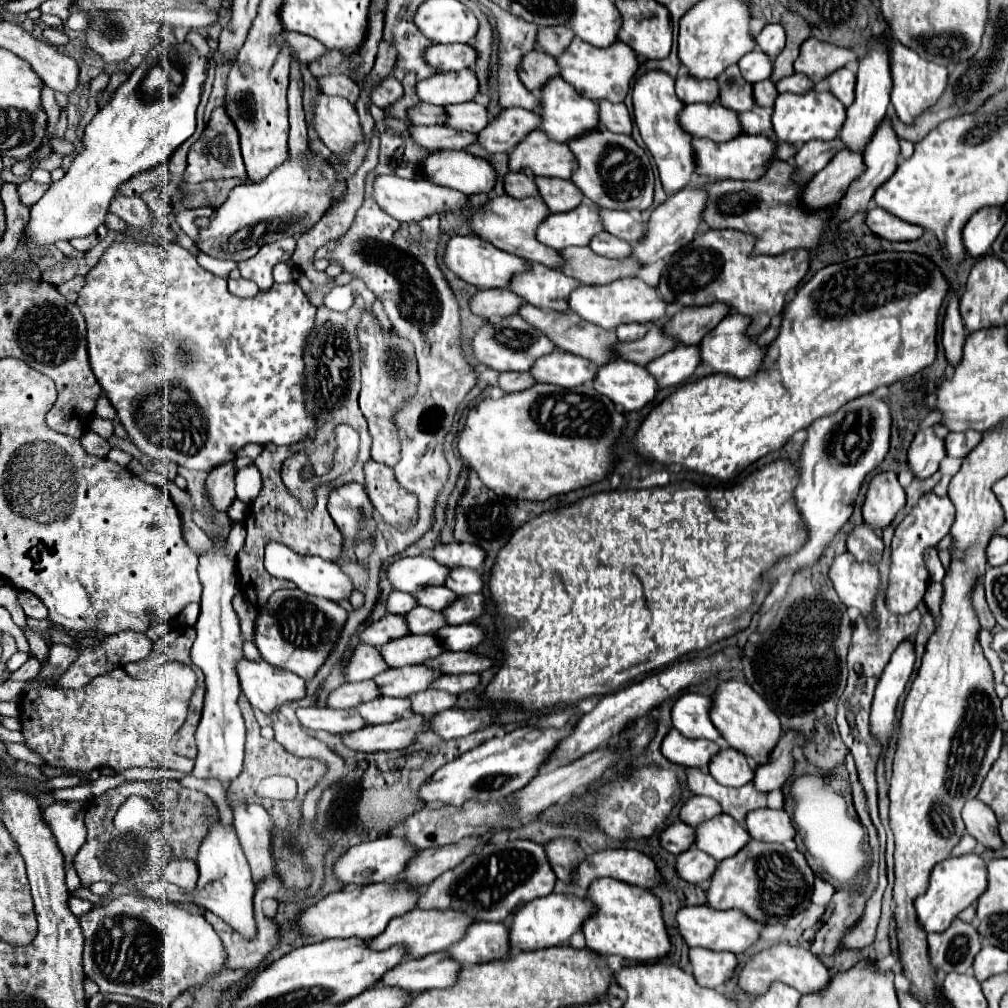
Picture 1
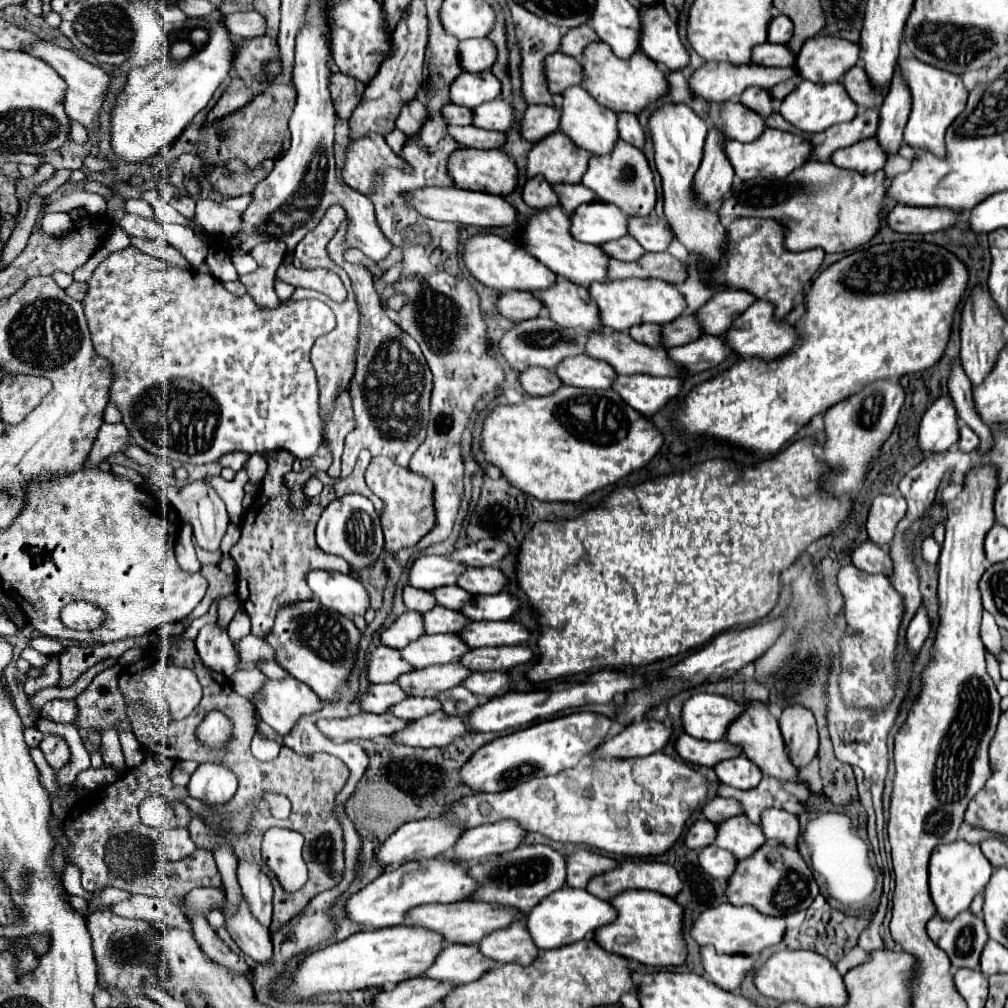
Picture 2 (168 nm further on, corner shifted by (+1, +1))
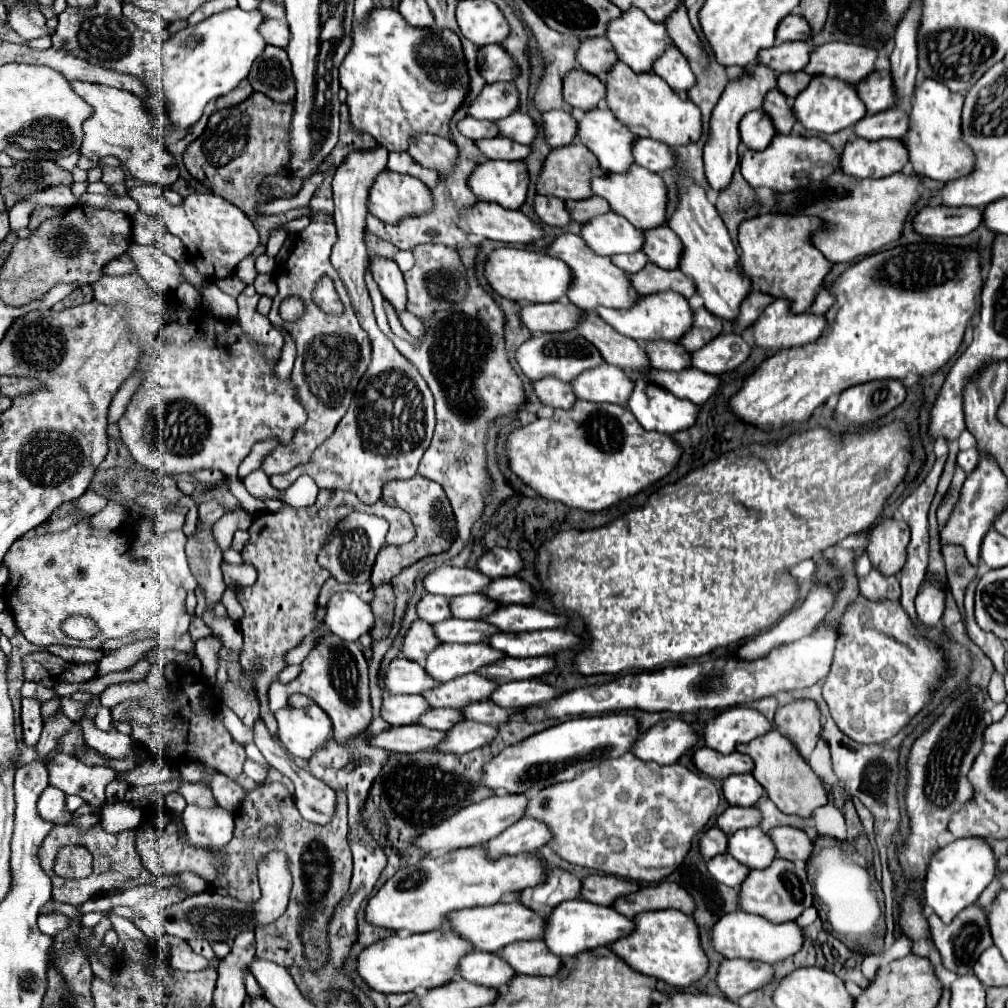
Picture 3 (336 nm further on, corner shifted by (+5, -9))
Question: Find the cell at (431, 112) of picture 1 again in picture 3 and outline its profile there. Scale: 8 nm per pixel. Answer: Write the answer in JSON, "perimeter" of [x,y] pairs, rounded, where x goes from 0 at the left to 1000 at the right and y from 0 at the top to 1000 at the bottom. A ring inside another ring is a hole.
{"perimeter":[[[462,115],[458,121],[454,121],[454,129],[466,137],[466,139],[478,139],[478,137],[492,137],[496,131],[490,121],[486,119],[472,119],[468,115]]]}

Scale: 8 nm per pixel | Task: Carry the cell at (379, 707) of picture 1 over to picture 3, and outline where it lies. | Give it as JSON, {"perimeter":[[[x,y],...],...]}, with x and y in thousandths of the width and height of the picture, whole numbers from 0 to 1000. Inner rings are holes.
{"perimeter":[[[429,702],[429,704],[425,704],[425,708],[421,708],[421,712],[417,712],[415,718],[444,726],[448,720],[456,718],[458,714],[462,714],[458,704],[448,704],[448,702]]]}

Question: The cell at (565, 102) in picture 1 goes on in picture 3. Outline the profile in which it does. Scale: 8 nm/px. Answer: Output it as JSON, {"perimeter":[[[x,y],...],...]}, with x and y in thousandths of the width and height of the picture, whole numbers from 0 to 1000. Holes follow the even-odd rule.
{"perimeter":[[[601,105],[581,111],[573,121],[571,141],[587,149],[595,165],[603,171],[623,171],[629,163],[627,145],[631,135]]]}

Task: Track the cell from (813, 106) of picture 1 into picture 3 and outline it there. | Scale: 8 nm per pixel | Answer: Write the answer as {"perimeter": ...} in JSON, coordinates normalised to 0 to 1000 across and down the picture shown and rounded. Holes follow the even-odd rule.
{"perimeter":[[[808,75],[802,87],[796,89],[788,97],[786,107],[788,107],[792,121],[796,121],[802,129],[810,129],[817,133],[827,133],[831,129],[847,125],[859,113],[859,105],[851,95],[849,85],[837,79],[831,79],[831,77],[821,77],[821,75]]]}

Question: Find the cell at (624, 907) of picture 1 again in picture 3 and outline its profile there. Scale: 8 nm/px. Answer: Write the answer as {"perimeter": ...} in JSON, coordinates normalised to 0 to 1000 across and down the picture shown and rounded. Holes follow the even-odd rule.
{"perimeter":[[[673,903],[639,905],[629,911],[629,925],[607,937],[607,942],[619,950],[629,962],[649,968],[665,978],[683,980],[690,976],[702,962],[702,950],[694,937],[694,925],[687,909]]]}

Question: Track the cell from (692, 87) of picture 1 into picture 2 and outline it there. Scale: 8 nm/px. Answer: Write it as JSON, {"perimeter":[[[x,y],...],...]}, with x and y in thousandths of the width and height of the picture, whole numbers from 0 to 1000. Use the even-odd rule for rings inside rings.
{"perimeter":[[[696,63],[688,73],[683,77],[683,85],[688,93],[696,95],[702,101],[714,101],[714,99],[730,99],[734,91],[738,91],[740,85],[754,85],[754,87],[768,87],[774,81],[786,79],[790,75],[788,67],[758,67],[750,63],[736,63],[734,67],[722,67],[722,63]]]}

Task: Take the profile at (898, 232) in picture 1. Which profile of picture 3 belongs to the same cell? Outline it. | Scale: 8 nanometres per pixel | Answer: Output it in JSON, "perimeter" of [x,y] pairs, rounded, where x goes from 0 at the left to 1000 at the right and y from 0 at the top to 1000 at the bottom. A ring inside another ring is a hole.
{"perimeter":[[[919,204],[907,216],[907,228],[915,234],[958,234],[974,220],[974,208],[958,204]]]}

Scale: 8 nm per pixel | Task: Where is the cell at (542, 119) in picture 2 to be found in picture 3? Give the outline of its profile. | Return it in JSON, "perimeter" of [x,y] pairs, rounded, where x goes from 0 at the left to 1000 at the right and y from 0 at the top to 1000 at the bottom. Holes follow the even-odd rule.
{"perimeter":[[[546,109],[540,111],[540,133],[548,147],[558,147],[569,141],[573,131],[573,121],[565,111],[560,109]]]}

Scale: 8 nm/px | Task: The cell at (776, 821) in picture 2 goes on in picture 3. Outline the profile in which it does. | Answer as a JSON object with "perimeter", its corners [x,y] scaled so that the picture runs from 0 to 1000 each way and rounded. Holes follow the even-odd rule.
{"perimeter":[[[774,819],[774,821],[768,821],[764,825],[764,829],[766,829],[766,835],[768,835],[774,851],[784,853],[784,855],[790,855],[790,853],[802,855],[808,837],[800,829],[800,825],[796,825],[792,821]]]}

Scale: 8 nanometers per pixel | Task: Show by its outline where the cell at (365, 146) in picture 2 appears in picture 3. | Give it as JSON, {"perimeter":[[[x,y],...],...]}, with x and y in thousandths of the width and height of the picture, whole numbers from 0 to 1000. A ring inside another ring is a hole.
{"perimeter":[[[389,169],[373,175],[365,194],[365,208],[385,222],[395,222],[403,214],[423,212],[429,204],[429,190],[419,179]]]}

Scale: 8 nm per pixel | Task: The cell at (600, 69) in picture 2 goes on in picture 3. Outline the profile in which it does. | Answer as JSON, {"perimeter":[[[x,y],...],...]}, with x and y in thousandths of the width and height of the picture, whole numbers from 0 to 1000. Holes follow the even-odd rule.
{"perimeter":[[[611,62],[601,75],[601,97],[599,103],[609,115],[619,121],[633,137],[647,137],[663,145],[681,145],[696,135],[696,113],[694,107],[683,97],[669,91],[649,71],[631,73],[619,62]]]}

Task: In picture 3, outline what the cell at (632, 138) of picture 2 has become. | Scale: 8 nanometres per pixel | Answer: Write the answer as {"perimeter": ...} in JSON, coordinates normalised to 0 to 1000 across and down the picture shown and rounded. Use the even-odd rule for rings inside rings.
{"perimeter":[[[633,137],[627,151],[629,151],[633,165],[639,165],[651,173],[671,165],[671,157],[669,157],[669,151],[665,149],[665,145],[651,141],[651,139]]]}

